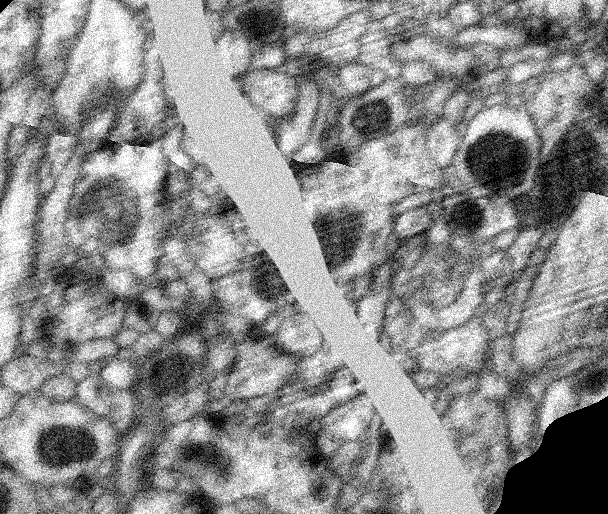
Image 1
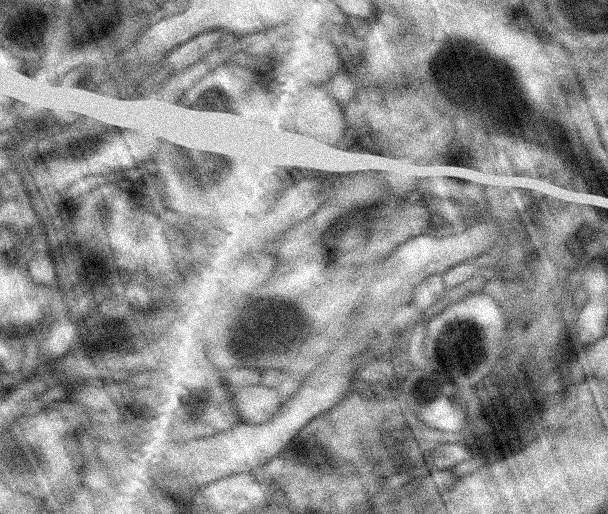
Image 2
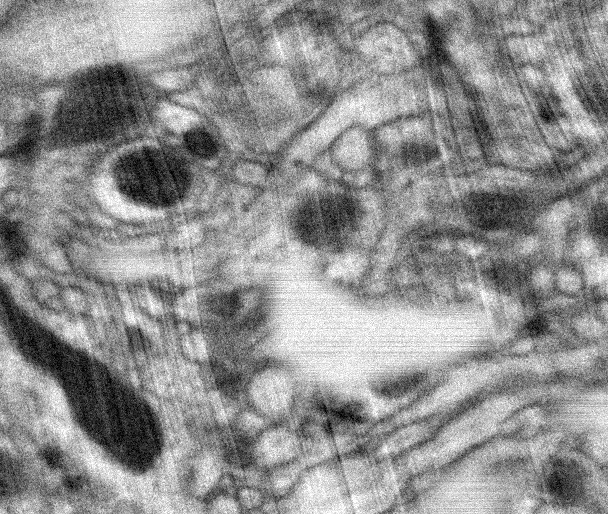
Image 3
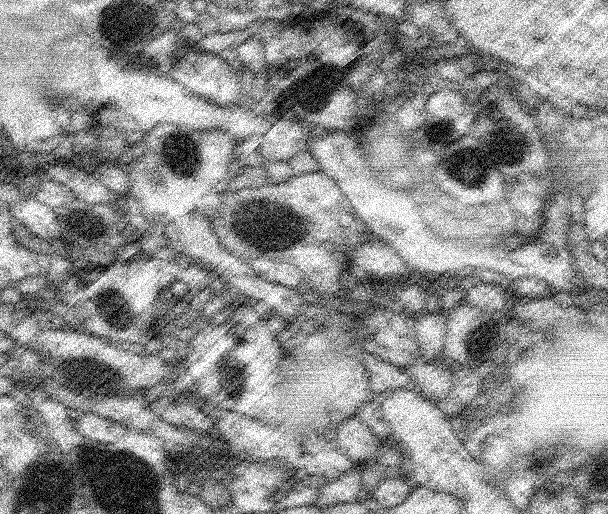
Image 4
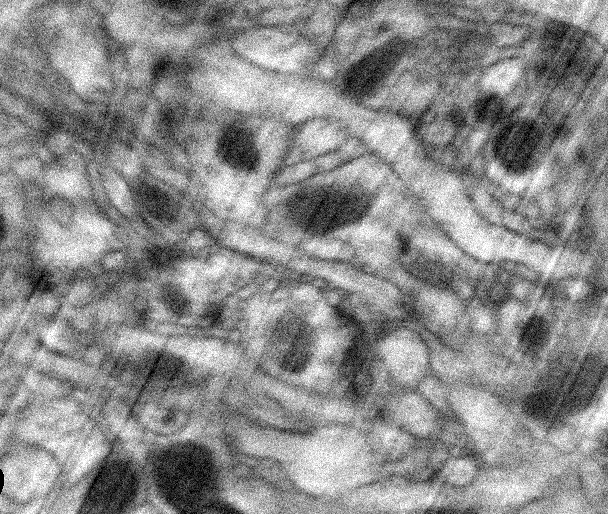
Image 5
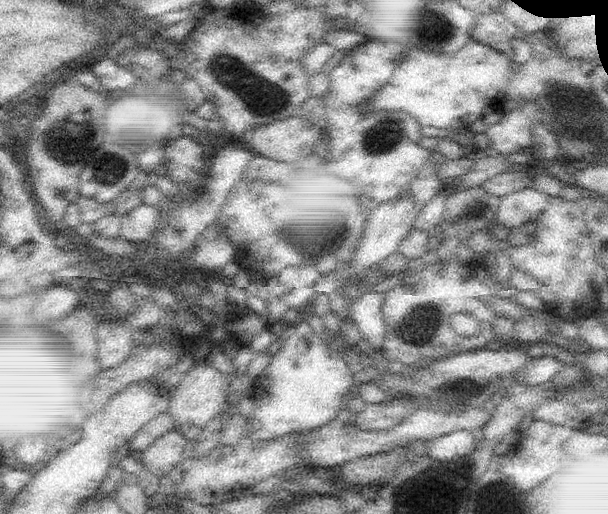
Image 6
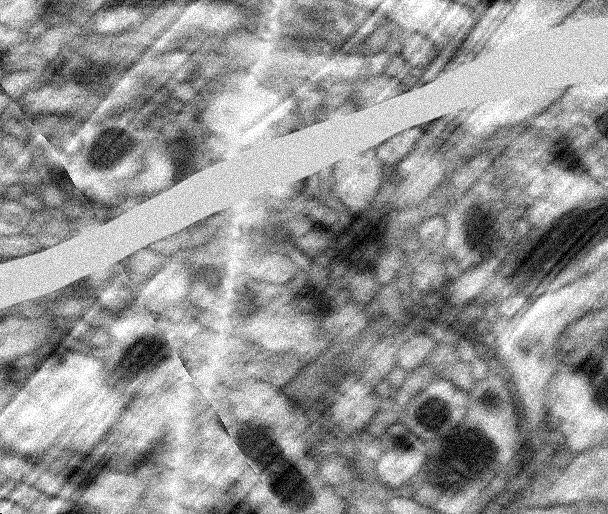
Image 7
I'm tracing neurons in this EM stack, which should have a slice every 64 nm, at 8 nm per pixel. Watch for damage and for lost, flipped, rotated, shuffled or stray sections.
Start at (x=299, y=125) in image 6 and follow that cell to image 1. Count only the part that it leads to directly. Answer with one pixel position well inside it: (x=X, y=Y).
(x=301, y=335)

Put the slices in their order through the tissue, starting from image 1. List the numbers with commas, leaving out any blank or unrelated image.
1, 3, 2, 5, 4, 6, 7

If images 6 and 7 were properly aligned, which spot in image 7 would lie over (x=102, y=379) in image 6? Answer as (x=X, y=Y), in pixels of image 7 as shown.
(x=443, y=206)

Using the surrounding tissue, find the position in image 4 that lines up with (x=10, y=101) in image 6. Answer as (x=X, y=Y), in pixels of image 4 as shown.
(x=565, y=99)

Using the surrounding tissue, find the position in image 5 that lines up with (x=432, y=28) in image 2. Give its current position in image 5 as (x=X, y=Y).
(x=533, y=441)

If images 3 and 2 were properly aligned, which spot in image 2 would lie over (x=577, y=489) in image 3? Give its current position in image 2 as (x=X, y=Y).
(x=19, y=18)

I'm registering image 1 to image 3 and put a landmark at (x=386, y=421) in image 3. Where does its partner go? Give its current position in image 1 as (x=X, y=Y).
(x=83, y=158)

